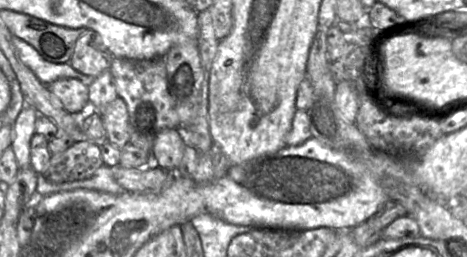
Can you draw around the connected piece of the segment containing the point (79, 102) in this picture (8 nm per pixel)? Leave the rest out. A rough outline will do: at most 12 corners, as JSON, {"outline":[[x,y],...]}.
{"outline":[[76,78],[48,88],[70,114],[89,102],[88,86]]}

